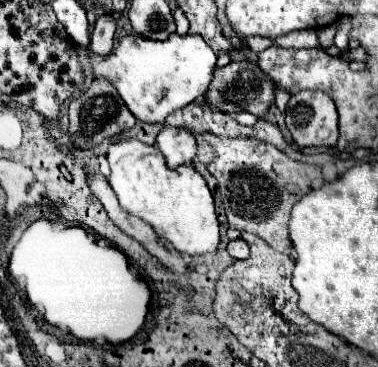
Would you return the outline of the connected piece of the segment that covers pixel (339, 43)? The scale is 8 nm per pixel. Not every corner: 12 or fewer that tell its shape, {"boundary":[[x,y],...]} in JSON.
{"boundary":[[342,18],[334,38],[334,46],[340,52],[348,48],[350,18]]}

